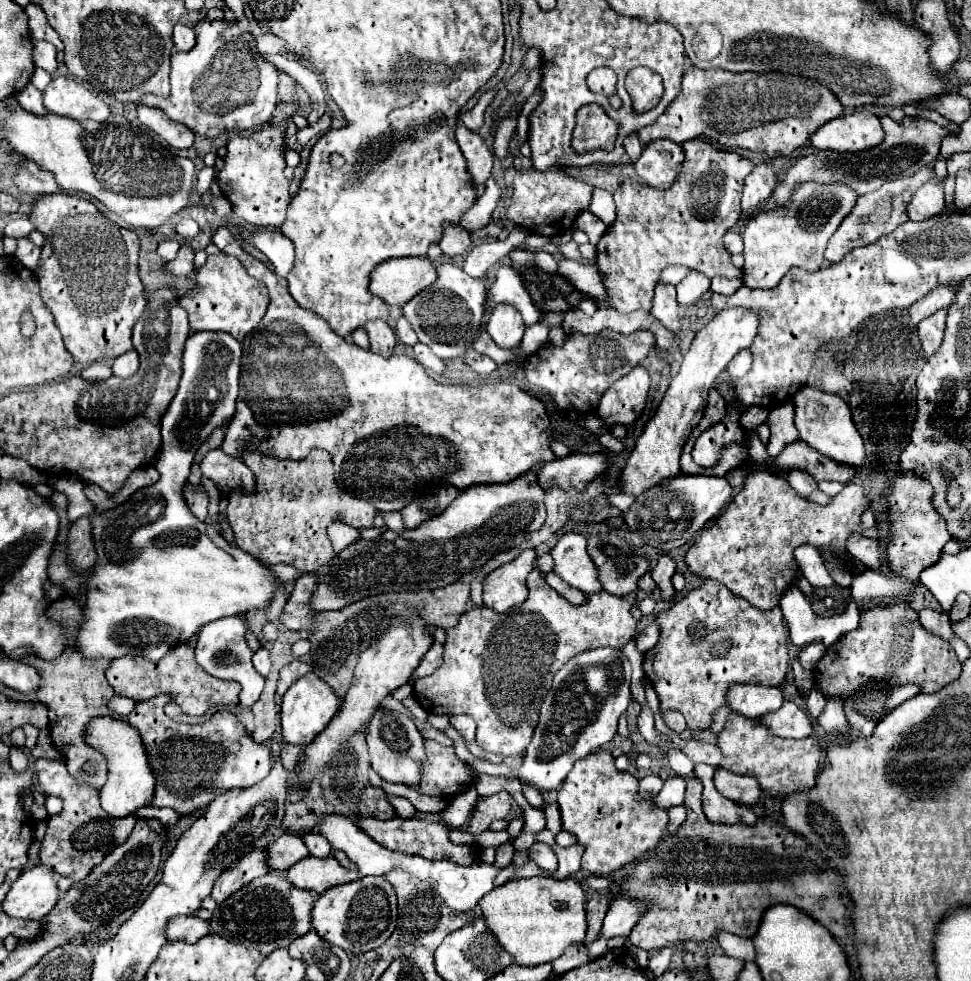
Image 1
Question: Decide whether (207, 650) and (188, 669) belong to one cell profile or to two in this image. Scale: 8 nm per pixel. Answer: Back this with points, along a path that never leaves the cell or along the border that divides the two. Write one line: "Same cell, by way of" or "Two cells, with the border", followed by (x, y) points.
Two cells, with the border (199, 633), (195, 649), (196, 662), (208, 674), (222, 680), (233, 680), (236, 682)

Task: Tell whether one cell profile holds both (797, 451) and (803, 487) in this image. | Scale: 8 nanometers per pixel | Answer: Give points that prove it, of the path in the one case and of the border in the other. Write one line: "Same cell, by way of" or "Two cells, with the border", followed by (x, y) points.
Two cells, with the border (784, 474), (786, 472), (793, 470), (808, 472), (808, 474), (812, 475), (812, 478), (816, 480), (816, 482), (818, 483)

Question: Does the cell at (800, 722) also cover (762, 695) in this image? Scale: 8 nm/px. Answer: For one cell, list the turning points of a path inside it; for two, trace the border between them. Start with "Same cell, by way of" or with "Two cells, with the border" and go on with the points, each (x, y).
Two cells, with the border (756, 721), (762, 716), (777, 710), (779, 705), (784, 703), (785, 700)

